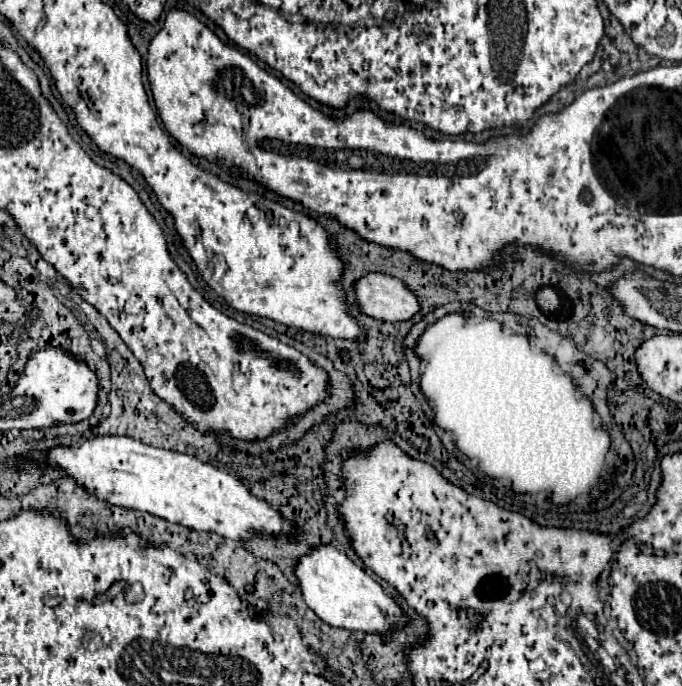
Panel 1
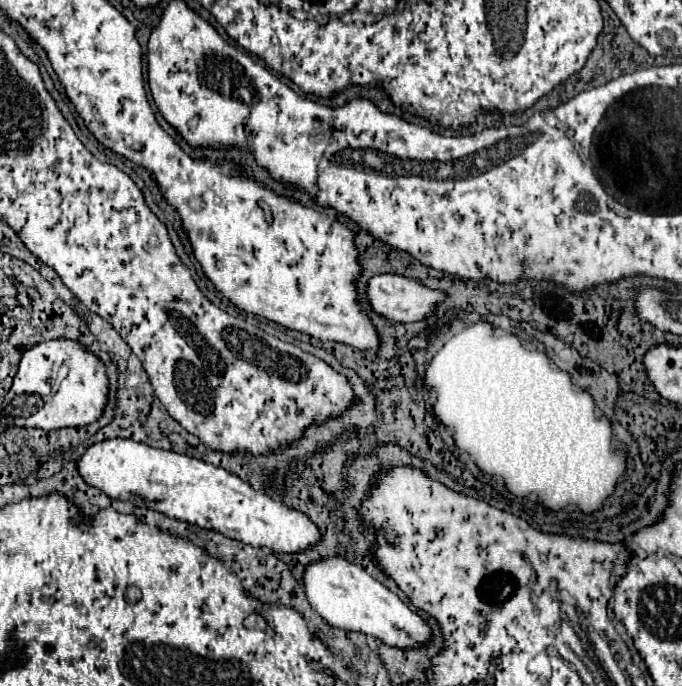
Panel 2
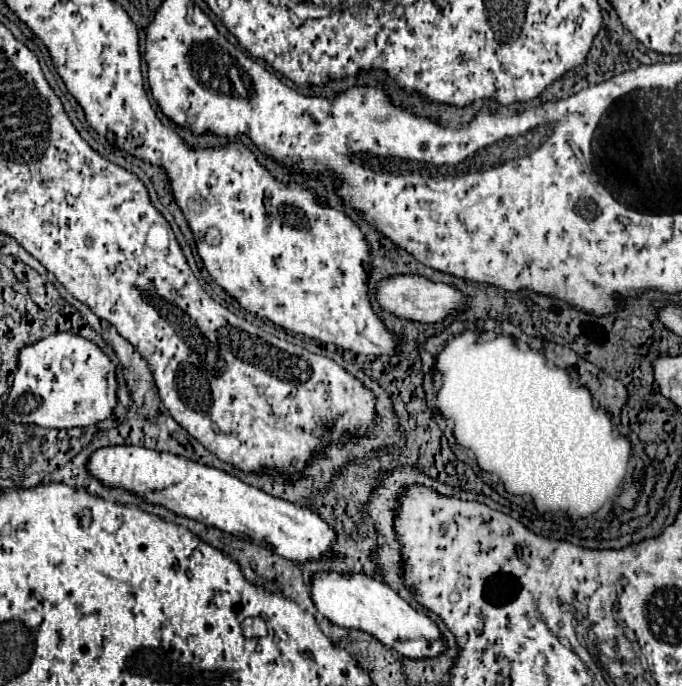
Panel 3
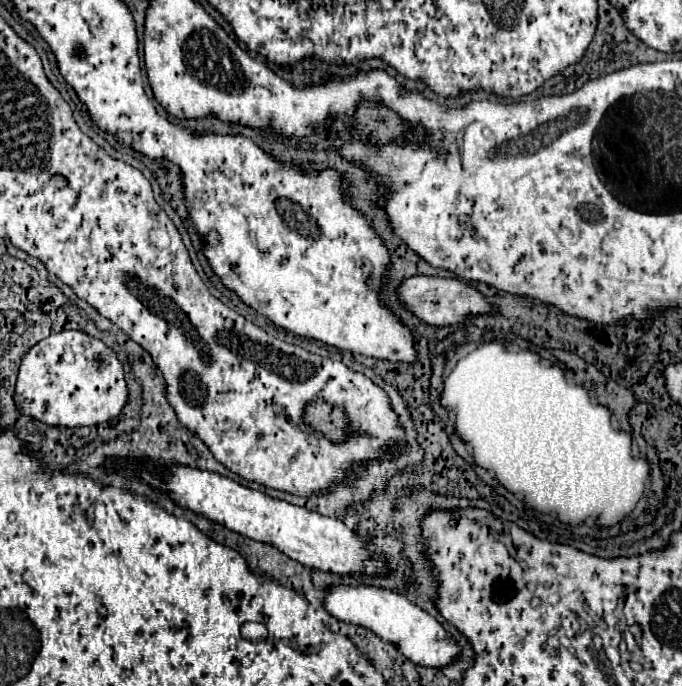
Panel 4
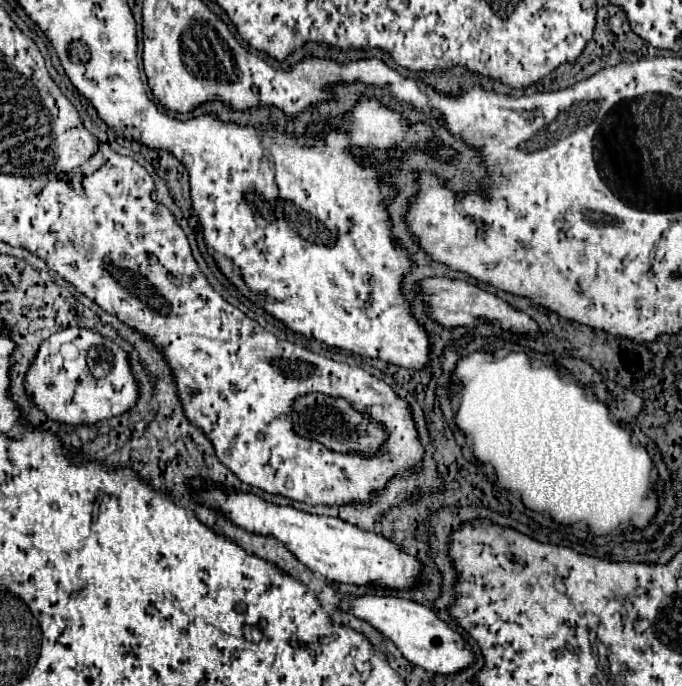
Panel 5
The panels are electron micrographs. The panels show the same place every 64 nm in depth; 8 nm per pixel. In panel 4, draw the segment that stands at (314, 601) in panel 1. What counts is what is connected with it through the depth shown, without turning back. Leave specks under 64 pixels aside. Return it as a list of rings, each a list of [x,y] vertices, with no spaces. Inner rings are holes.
[[[332,584],[326,588],[322,604],[324,604],[324,610],[336,620],[368,628],[384,642],[394,644],[414,664],[440,668],[440,666],[450,664],[460,652],[454,638],[442,628],[442,624],[434,616],[430,616],[428,612],[412,604],[406,596],[396,594],[388,588]]]

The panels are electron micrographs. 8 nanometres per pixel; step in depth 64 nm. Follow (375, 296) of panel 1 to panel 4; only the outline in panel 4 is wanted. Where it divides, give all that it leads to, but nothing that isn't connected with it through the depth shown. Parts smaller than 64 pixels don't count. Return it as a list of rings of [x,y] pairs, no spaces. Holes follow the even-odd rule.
[[[412,276],[408,280],[402,280],[402,284],[396,288],[396,294],[406,310],[410,310],[414,316],[418,316],[422,322],[430,326],[460,324],[470,316],[492,312],[490,302],[480,292],[476,292],[476,288],[462,284],[460,280],[446,280],[436,276]]]

